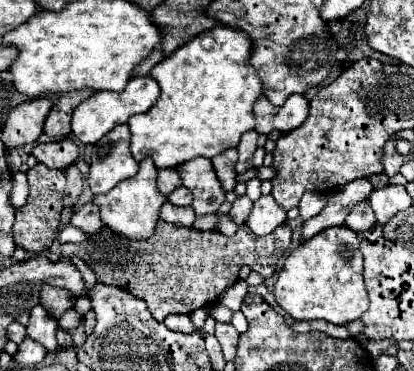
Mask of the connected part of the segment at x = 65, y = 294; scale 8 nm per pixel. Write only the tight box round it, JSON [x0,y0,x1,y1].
[41,287,75,319]

